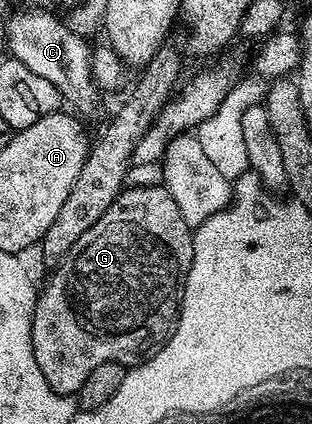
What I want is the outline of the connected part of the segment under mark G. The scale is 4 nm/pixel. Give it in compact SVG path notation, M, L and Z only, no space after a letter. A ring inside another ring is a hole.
M161 183L123 188L102 218L77 234L71 251L40 290L31 327L36 362L48 385L65 396L78 394L98 365L144 359L165 346L177 328L185 280L193 262L194 230L183 221L178 204Z

